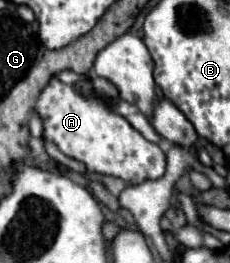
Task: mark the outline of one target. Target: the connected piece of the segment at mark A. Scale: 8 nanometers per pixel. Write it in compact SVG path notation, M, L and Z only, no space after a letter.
M55 77L39 95L37 113L45 119L45 139L53 141L67 157L85 163L91 173L121 177L129 183L159 179L165 173L165 155L159 145L147 141L123 117L115 115L105 99L83 97L73 85L65 85Z

